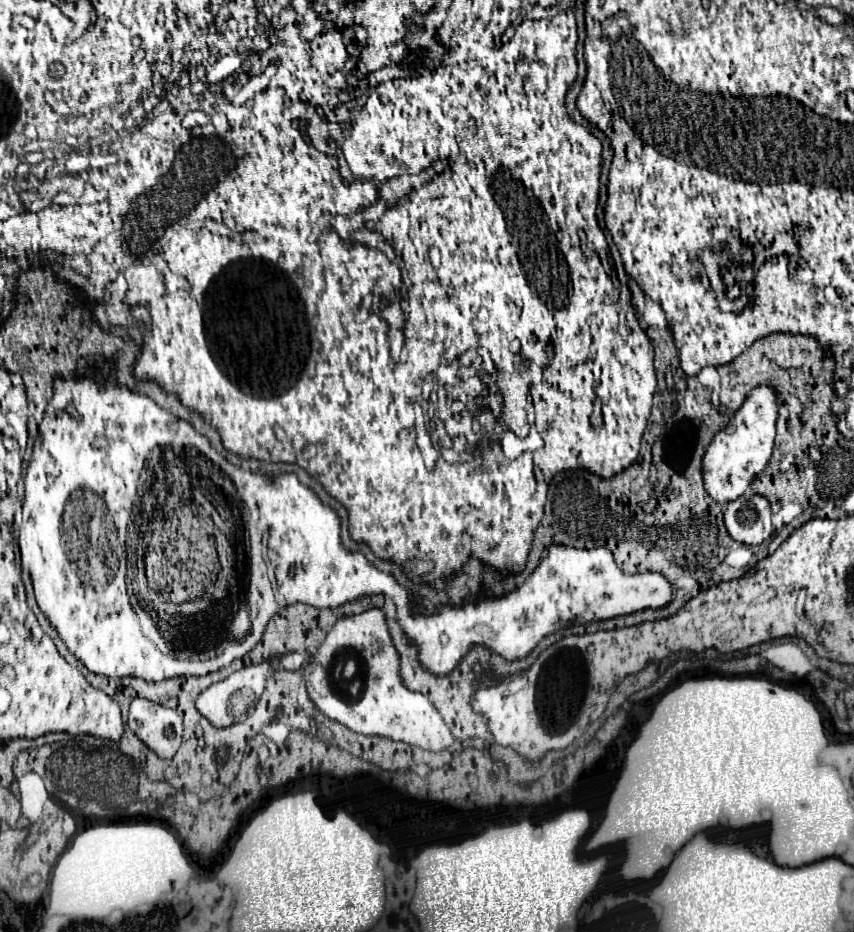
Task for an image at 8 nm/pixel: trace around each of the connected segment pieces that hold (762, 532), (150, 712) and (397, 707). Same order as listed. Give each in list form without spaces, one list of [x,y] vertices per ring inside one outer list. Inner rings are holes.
[[[762,496],[738,498],[728,504],[724,512],[724,524],[728,534],[746,546],[756,546],[774,534],[770,504]]]
[[[146,698],[130,704],[128,726],[160,758],[172,758],[182,744],[182,718],[172,708]]]
[[[382,610],[338,620],[310,660],[306,654],[290,654],[280,660],[280,666],[290,672],[302,668],[308,696],[316,708],[358,734],[402,740],[430,752],[448,748],[448,730],[440,714],[426,696],[406,690],[400,682],[398,652],[388,636]]]

